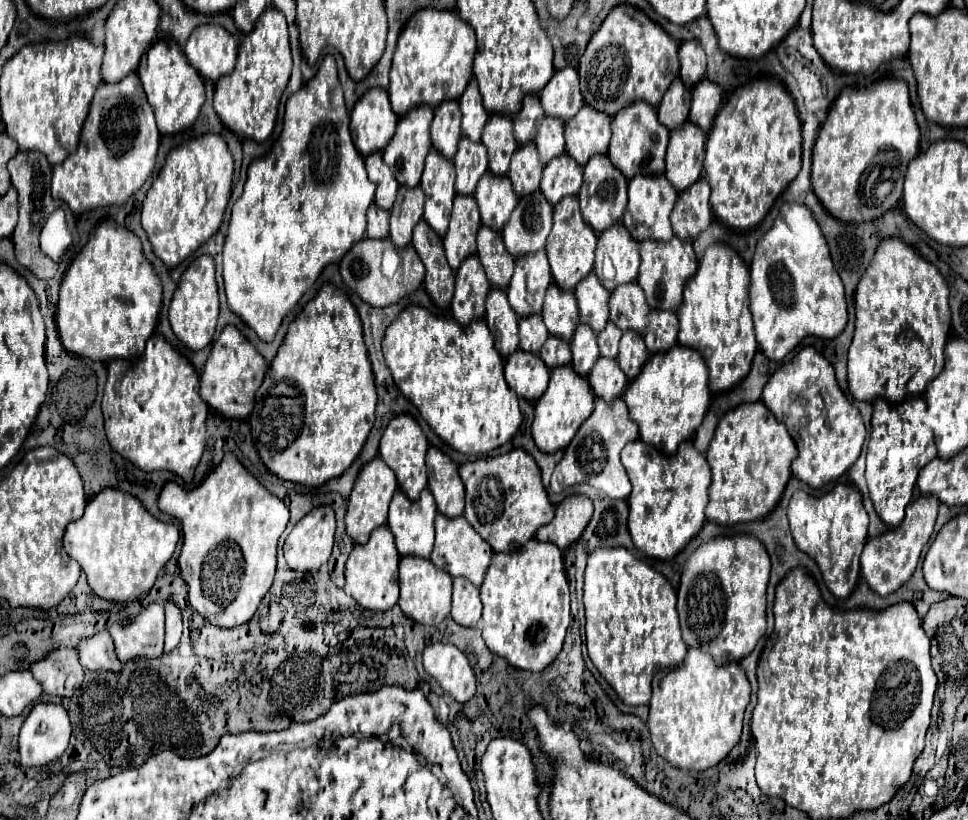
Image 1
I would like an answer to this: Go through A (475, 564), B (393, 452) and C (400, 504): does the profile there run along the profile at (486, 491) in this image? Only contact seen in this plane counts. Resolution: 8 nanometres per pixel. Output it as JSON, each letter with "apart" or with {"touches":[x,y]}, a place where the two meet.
{"A":{"touches":[477,533]},"B":"apart","C":"apart"}

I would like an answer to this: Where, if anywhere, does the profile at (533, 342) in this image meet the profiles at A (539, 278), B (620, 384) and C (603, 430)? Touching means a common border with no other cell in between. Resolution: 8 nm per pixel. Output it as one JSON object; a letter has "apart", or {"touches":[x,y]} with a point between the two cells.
{"A":{"touches":[529,315]},"B":"apart","C":"apart"}

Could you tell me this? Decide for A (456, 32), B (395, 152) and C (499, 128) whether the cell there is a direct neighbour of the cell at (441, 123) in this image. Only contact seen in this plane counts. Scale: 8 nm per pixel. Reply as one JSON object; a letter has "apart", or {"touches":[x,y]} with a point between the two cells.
{"A":{"touches":[443,101]},"B":{"touches":[430,129]},"C":"apart"}

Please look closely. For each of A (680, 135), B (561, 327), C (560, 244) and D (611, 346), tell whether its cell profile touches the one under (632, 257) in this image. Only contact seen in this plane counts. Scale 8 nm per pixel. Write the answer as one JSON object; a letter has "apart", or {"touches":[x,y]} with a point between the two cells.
{"A":"apart","B":"apart","C":{"touches":[594,253]},"D":"apart"}

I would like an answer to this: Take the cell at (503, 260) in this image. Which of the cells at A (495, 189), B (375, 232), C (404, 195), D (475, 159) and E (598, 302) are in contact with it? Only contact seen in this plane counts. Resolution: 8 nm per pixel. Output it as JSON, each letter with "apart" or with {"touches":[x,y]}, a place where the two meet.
{"A":{"touches":[491,228]},"B":"apart","C":"apart","D":"apart","E":"apart"}

